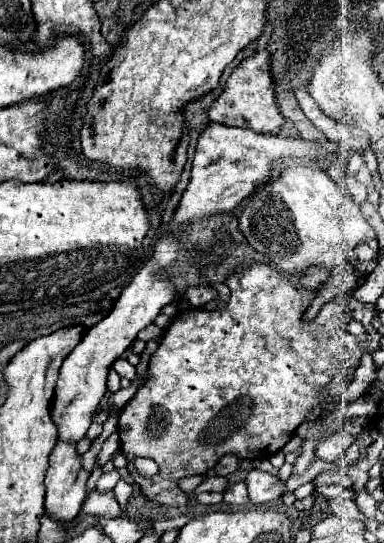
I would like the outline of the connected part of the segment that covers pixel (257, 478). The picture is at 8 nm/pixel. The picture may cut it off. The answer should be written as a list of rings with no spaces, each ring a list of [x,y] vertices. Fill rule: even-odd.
[[[251,470],[247,476],[247,488],[249,488],[249,498],[253,504],[263,504],[271,502],[281,496],[285,484],[277,480],[275,476],[261,472],[261,470]]]

